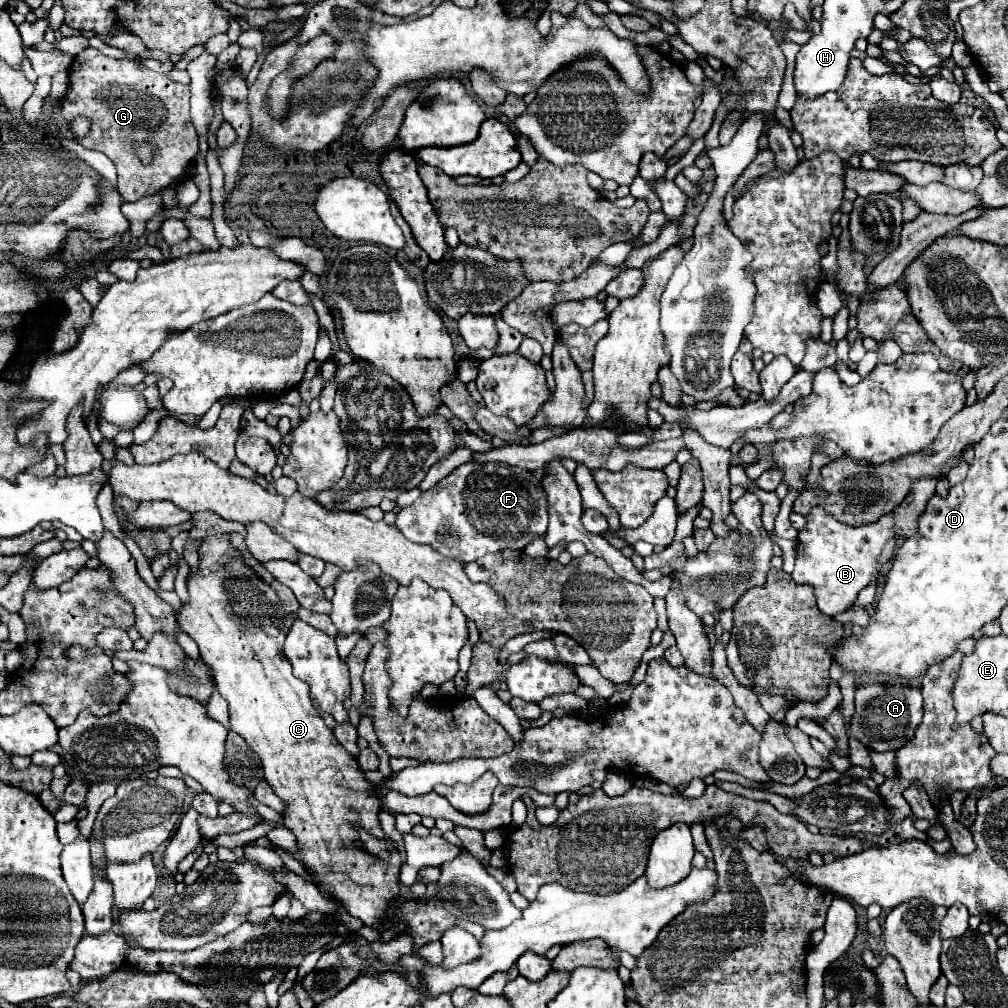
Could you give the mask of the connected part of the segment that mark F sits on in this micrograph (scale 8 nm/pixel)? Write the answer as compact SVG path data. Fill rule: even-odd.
M469 461L469 463L463 463L459 465L453 473L449 473L447 477L443 477L435 487L431 487L429 491L421 493L421 497L409 505L409 507L403 507L399 513L397 513L397 529L411 541L415 543L429 543L433 547L437 547L439 553L447 555L447 557L453 557L453 559L461 559L463 563L471 563L471 561L477 561L479 557L487 555L487 553L497 553L497 551L503 551L503 549L525 549L535 537L543 537L545 531L547 531L547 523L549 523L549 503L547 503L547 495L541 487L541 479L531 473L531 471L525 471L521 467L509 467L505 463L477 463L477 461Z

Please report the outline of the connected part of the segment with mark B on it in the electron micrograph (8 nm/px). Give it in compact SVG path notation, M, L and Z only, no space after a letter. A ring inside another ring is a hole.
M813 507L807 515L807 525L797 537L797 559L791 573L797 585L811 585L821 613L833 617L847 611L861 589L865 589L881 569L881 551L895 537L893 515L883 515L879 521L859 527L849 527L827 515L821 507Z

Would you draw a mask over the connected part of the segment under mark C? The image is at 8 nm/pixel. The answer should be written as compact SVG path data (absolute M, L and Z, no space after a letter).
M231 533L201 539L201 563L197 573L187 577L187 591L189 601L181 603L181 609L177 611L179 627L199 645L201 661L211 669L215 689L229 703L231 729L239 733L261 757L265 781L283 801L287 801L287 809L283 811L285 827L289 827L297 837L303 865L317 875L325 891L339 899L353 917L361 919L367 927L377 929L385 921L387 903L399 895L399 853L393 851L389 861L381 861L359 849L357 831L351 829L353 823L373 831L377 839L385 839L377 819L381 801L377 799L373 785L365 781L357 761L345 751L345 747L341 747L331 729L323 723L321 715L313 709L309 687L293 675L285 653L281 651L287 619L287 615L279 619L281 601L269 583L257 579L257 575L245 567L241 553L231 545Z

